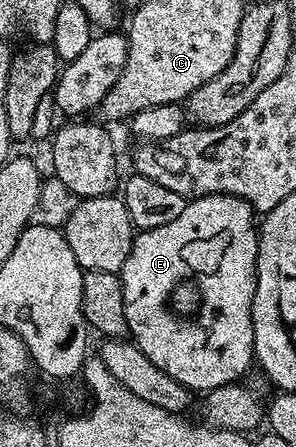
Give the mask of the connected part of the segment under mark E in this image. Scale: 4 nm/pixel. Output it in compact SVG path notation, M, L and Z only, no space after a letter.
M199 196L190 199L186 203L183 214L179 218L167 222L167 226L155 226L138 231L133 238L131 254L127 254L127 262L123 262L120 270L121 293L125 303L127 314L127 326L132 343L137 345L159 370L171 374L175 382L189 388L190 393L204 394L222 388L228 384L238 383L241 375L248 370L249 364L254 363L253 355L253 299L255 298L255 282L257 281L257 238L259 235L259 224L255 219L253 207L243 198L238 196Z

